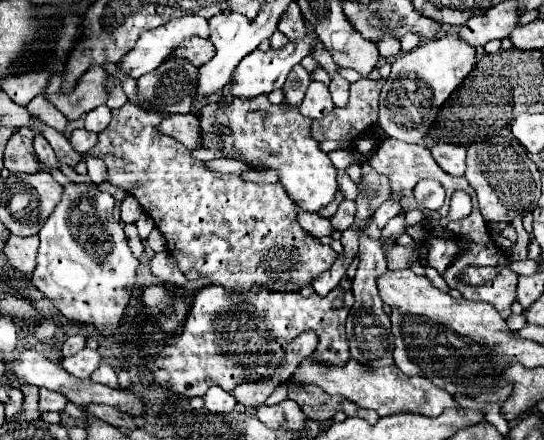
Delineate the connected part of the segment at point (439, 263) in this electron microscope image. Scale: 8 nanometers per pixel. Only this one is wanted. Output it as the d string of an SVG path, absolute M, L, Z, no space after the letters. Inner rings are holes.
M434 237L430 241L430 251L428 251L428 263L438 271L444 273L444 269L448 267L448 263L454 259L458 247L442 237Z

